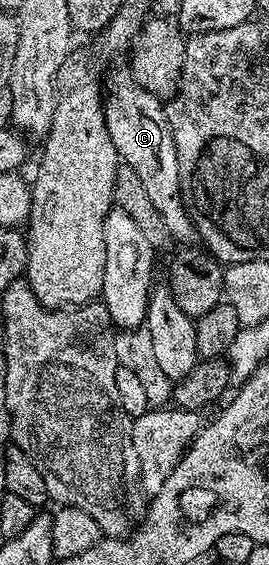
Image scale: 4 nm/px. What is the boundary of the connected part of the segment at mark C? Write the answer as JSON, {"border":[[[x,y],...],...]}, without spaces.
{"border":[[[121,80],[118,84],[108,85],[105,102],[105,121],[107,134],[111,134],[111,142],[115,142],[118,157],[135,174],[147,189],[147,198],[151,198],[155,210],[159,210],[163,226],[167,226],[170,237],[182,245],[189,246],[198,239],[197,228],[185,210],[185,199],[181,196],[179,182],[179,158],[175,154],[175,142],[171,138],[171,130],[167,122],[165,104],[149,93],[145,88]]]}

